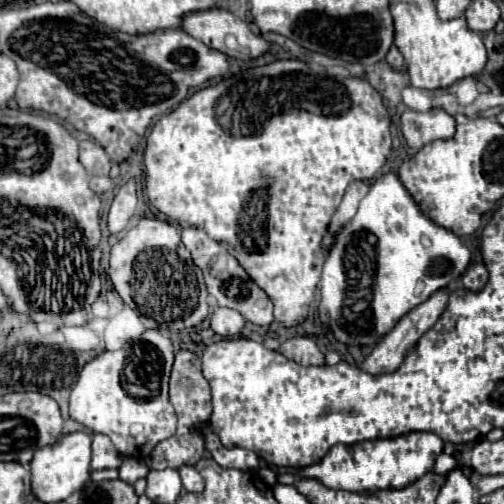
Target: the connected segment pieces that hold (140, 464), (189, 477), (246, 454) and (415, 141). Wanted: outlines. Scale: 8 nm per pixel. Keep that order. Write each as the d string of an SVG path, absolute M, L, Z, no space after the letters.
M124 458L122 466L118 470L120 470L120 480L134 484L138 478L144 478L150 468L140 458Z
M180 466L180 468L178 468L178 474L180 474L180 478L182 478L184 490L194 492L194 494L200 494L200 492L204 490L204 480L202 480L202 476L196 472L194 466Z
M210 426L206 430L206 450L222 468L238 468L244 472L254 472L260 466L258 456L252 450L242 450L242 448L226 450L218 440L218 436L210 430Z
M432 108L428 112L406 110L400 118L400 128L406 144L420 150L428 142L452 138L456 132L456 120L442 108Z

